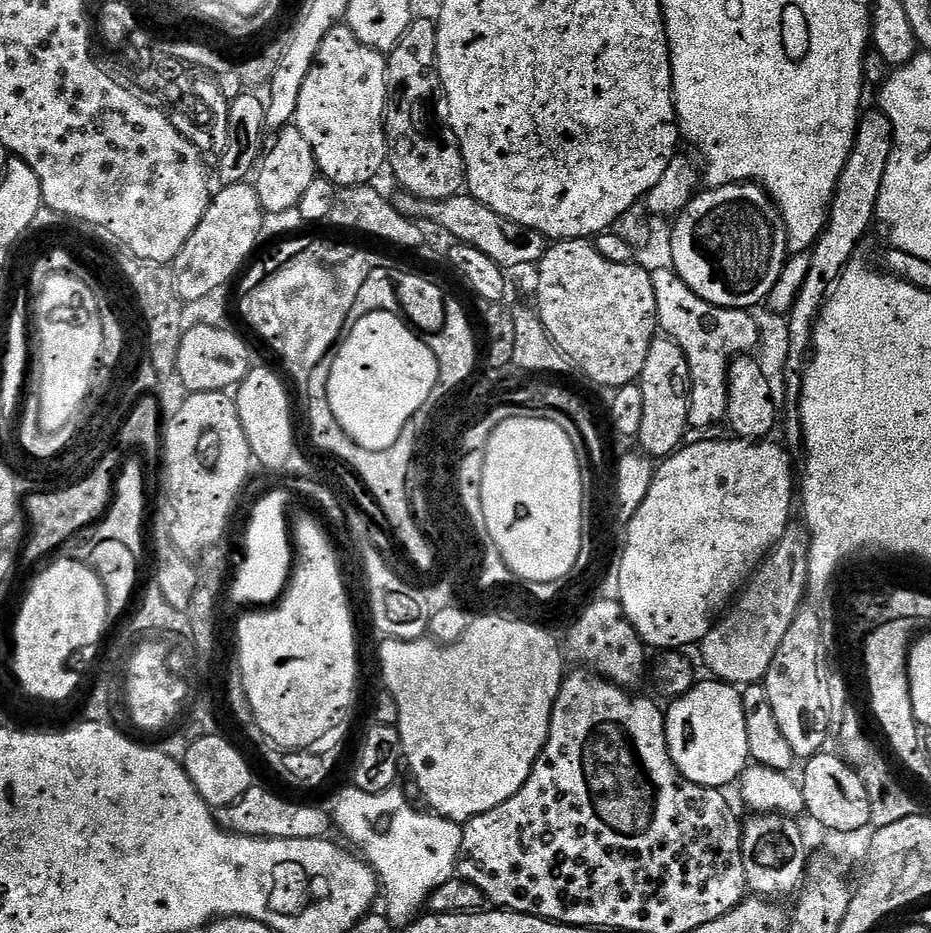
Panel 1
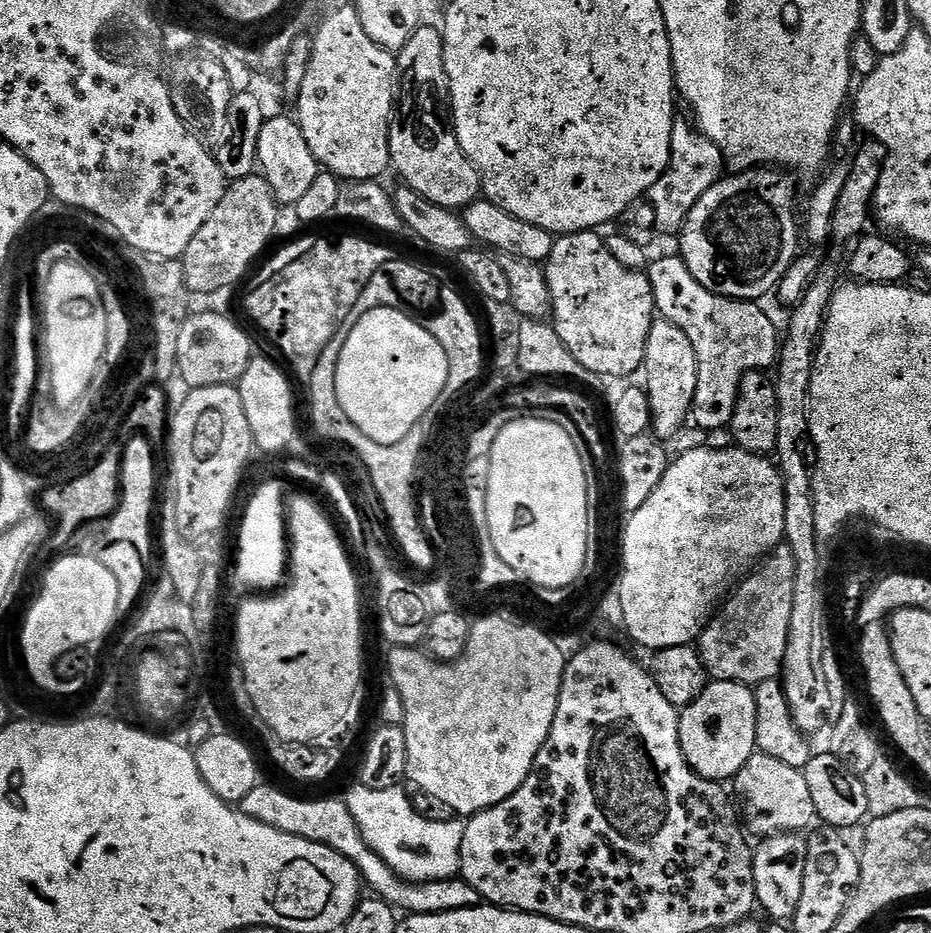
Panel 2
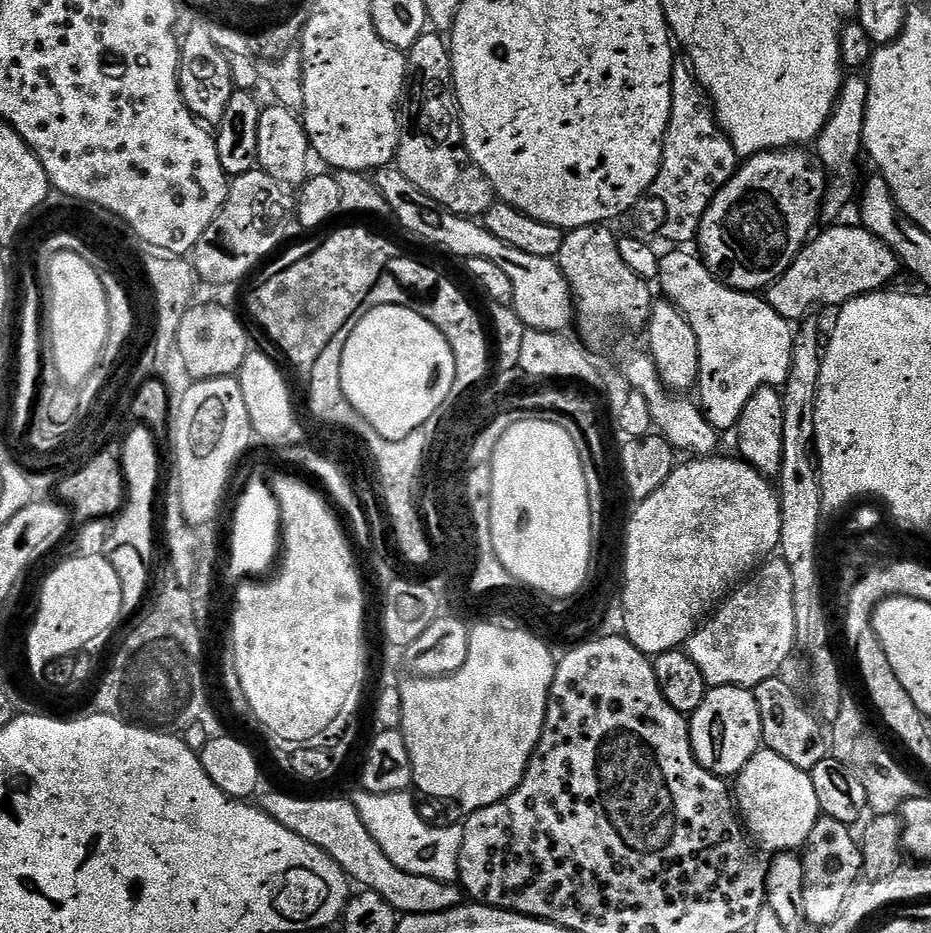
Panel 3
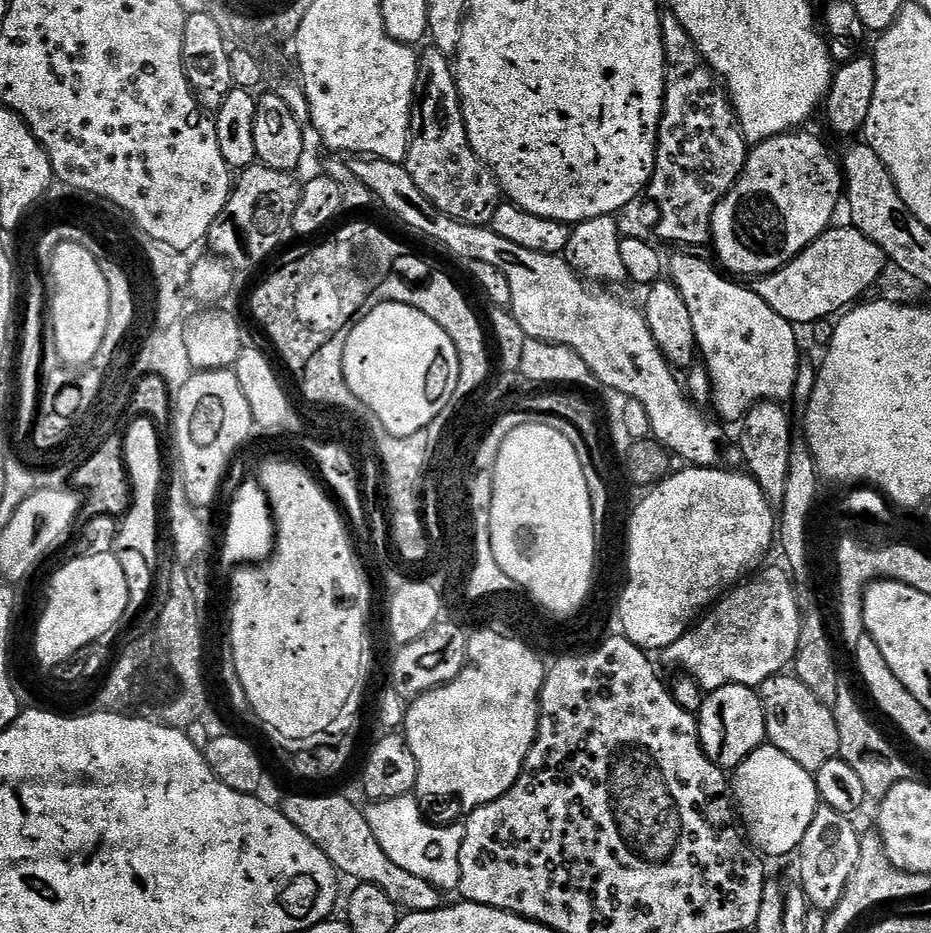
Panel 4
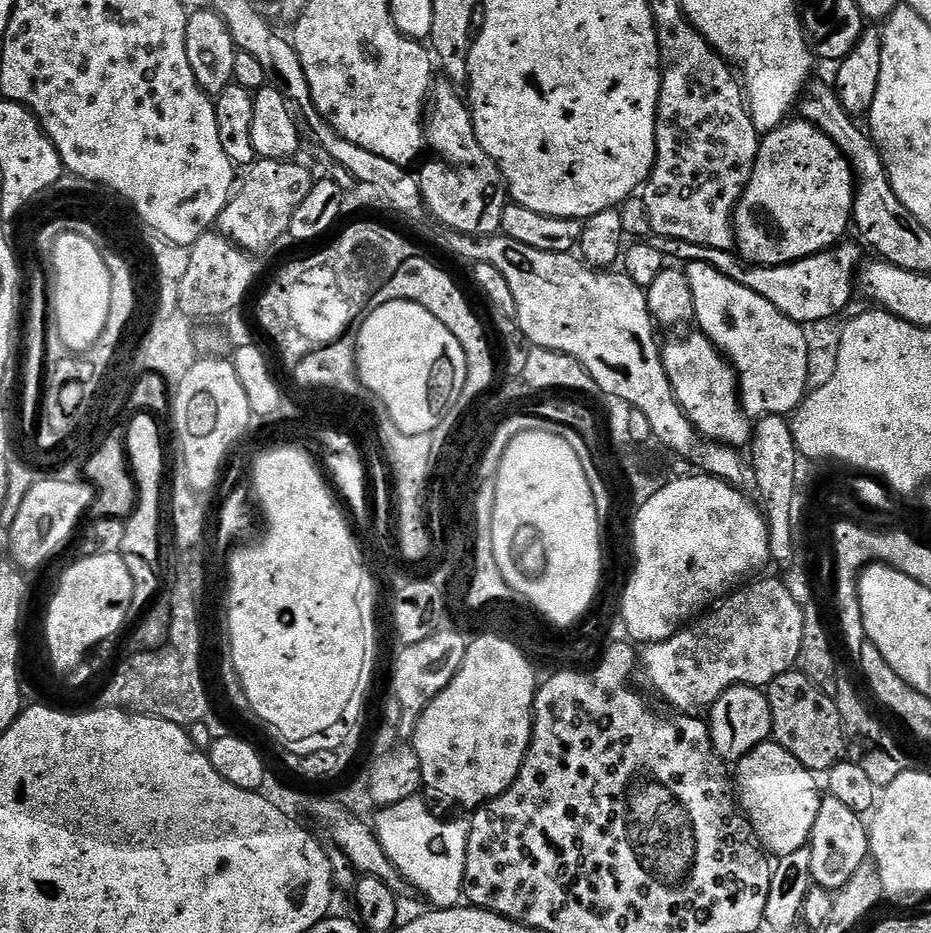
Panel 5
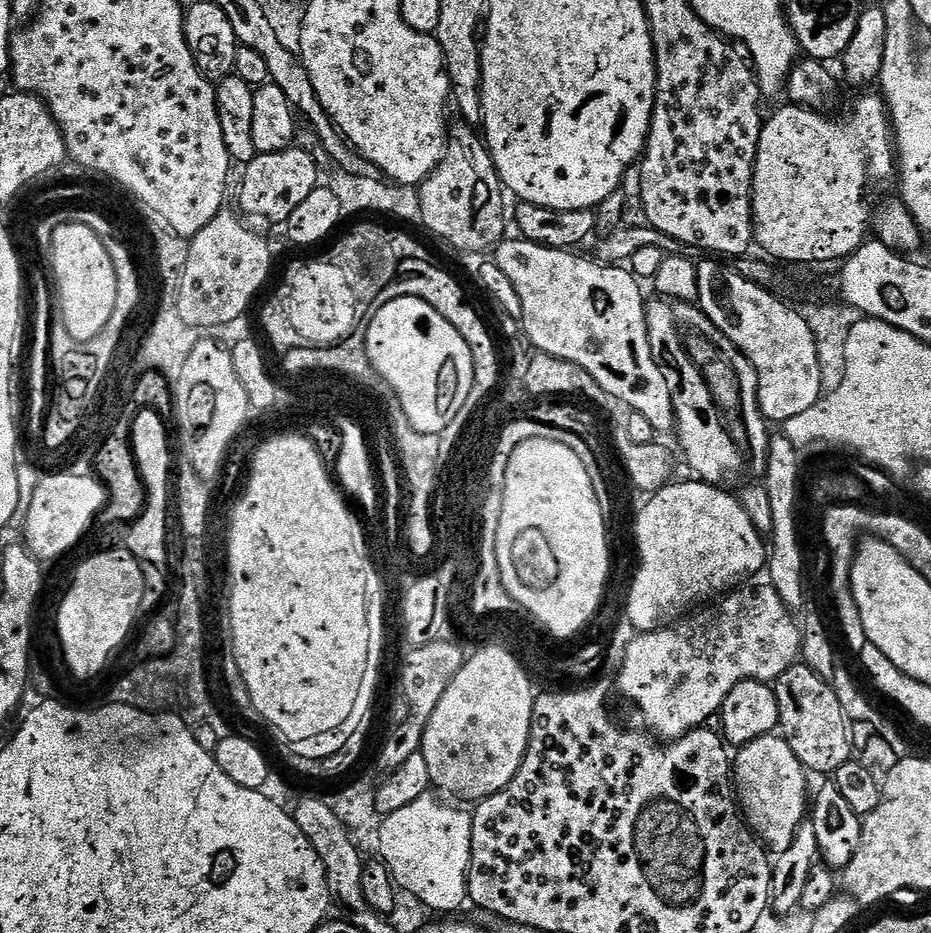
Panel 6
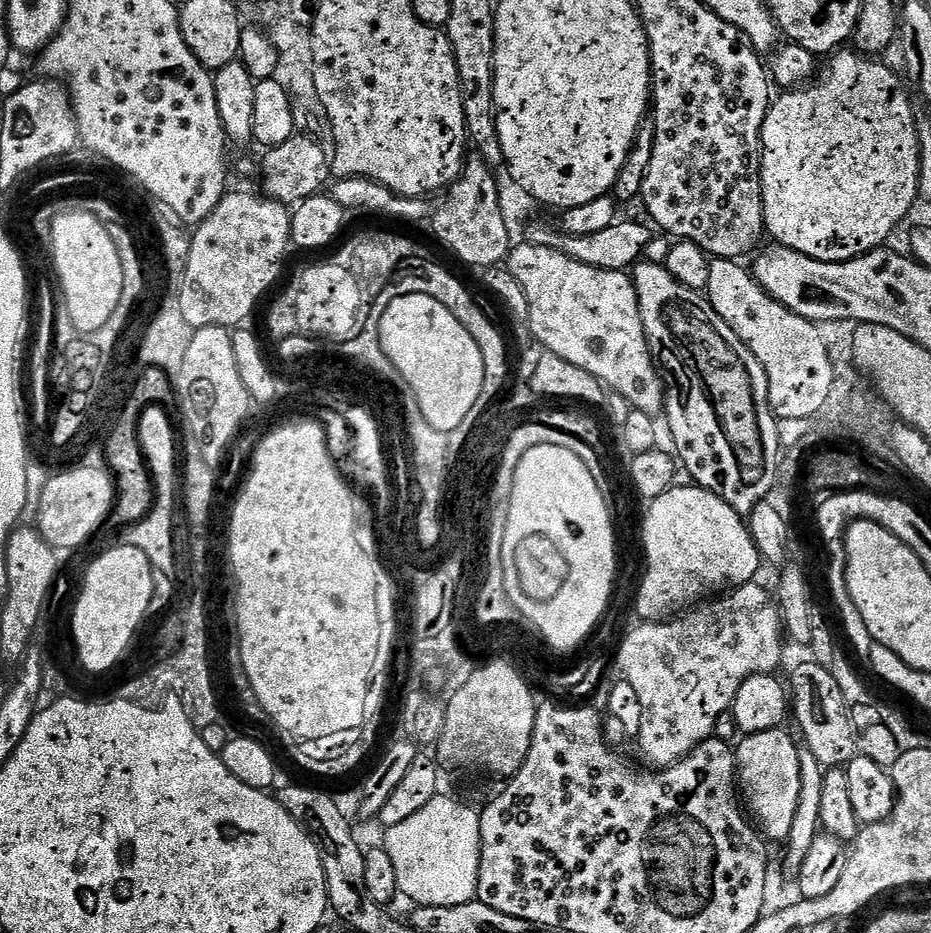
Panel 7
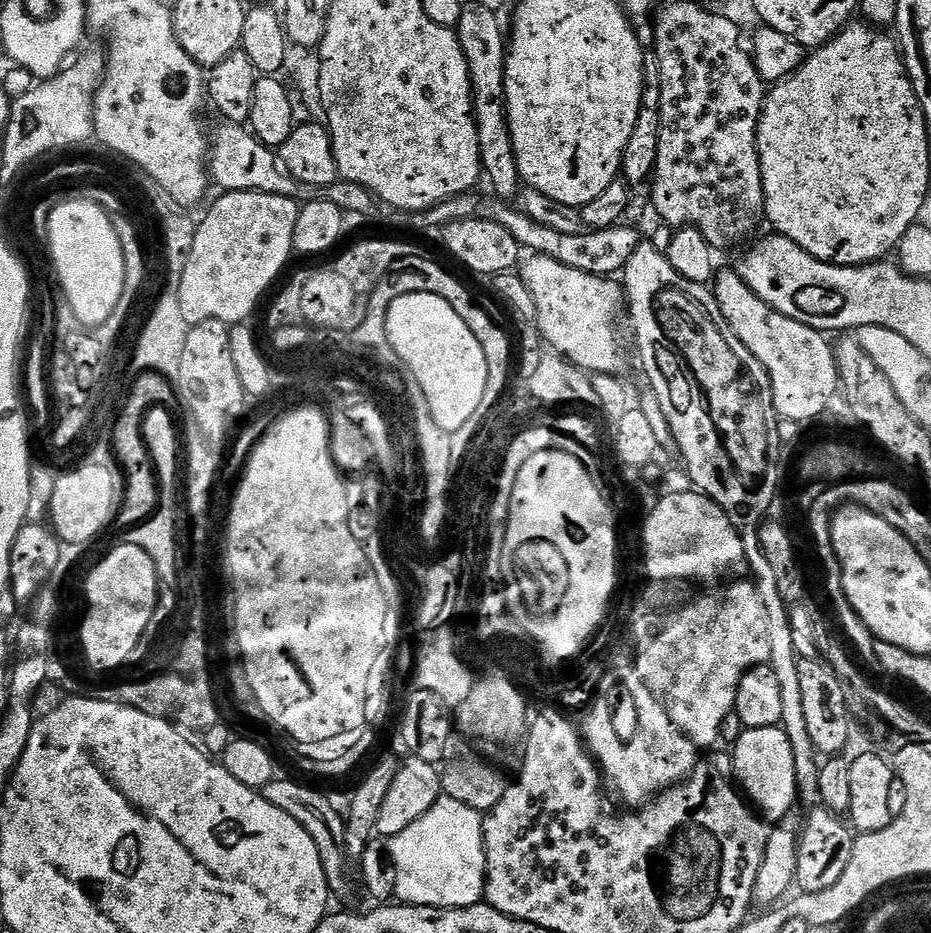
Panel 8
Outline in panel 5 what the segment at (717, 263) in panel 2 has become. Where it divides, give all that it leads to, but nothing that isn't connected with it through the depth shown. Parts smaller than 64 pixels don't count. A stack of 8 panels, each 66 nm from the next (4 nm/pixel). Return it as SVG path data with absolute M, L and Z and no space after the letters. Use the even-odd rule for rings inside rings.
M792 118L780 125L772 132L767 133L760 141L760 149L754 162L752 180L746 186L746 190L740 196L740 201L736 203L736 211L732 214L732 227L734 229L734 248L739 255L743 256L749 264L789 264L795 260L801 260L807 256L813 256L819 252L825 252L827 248L832 248L835 244L841 243L845 239L844 231L849 230L852 220L852 200L854 191L854 175L847 159L839 152L838 146L820 129L808 124L801 118Z

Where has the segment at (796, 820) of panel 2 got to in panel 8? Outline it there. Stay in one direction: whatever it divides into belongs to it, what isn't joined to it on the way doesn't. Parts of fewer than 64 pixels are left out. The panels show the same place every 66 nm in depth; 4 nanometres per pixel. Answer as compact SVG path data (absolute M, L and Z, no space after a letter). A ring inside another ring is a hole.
M780 726L744 728L741 733L732 752L730 751L735 779L738 781L743 795L751 801L755 811L765 821L779 822L787 815L792 814L798 804L798 789L794 774L794 750L790 750L790 738L786 738L784 729Z

